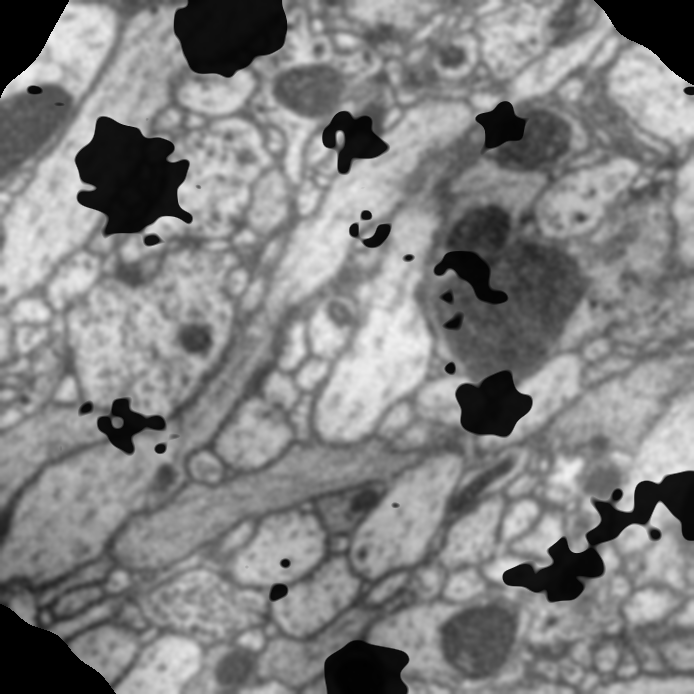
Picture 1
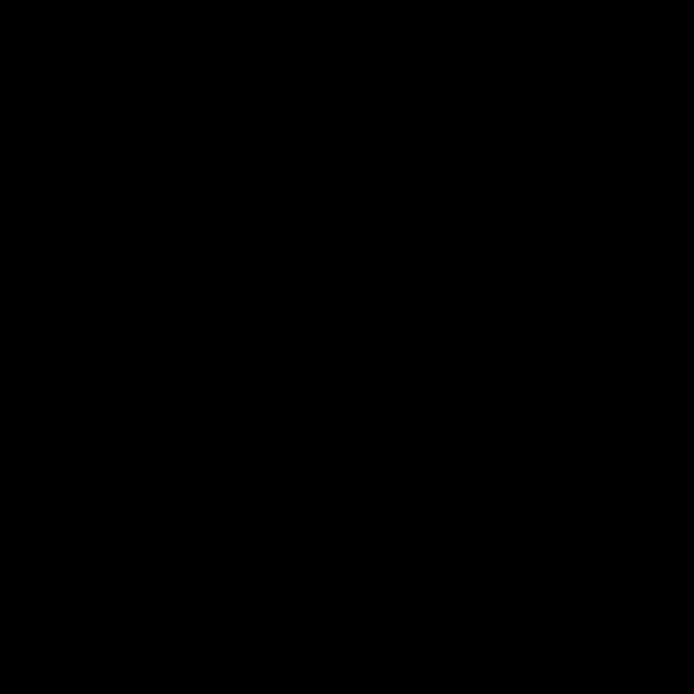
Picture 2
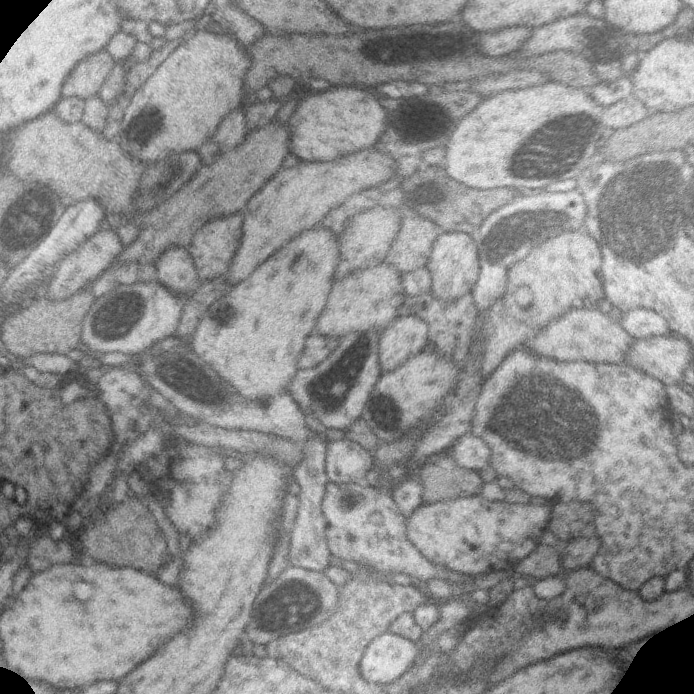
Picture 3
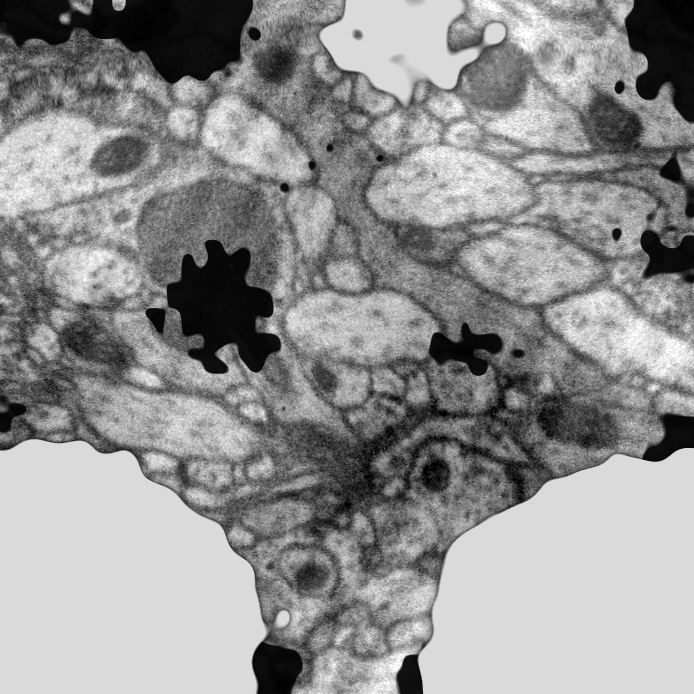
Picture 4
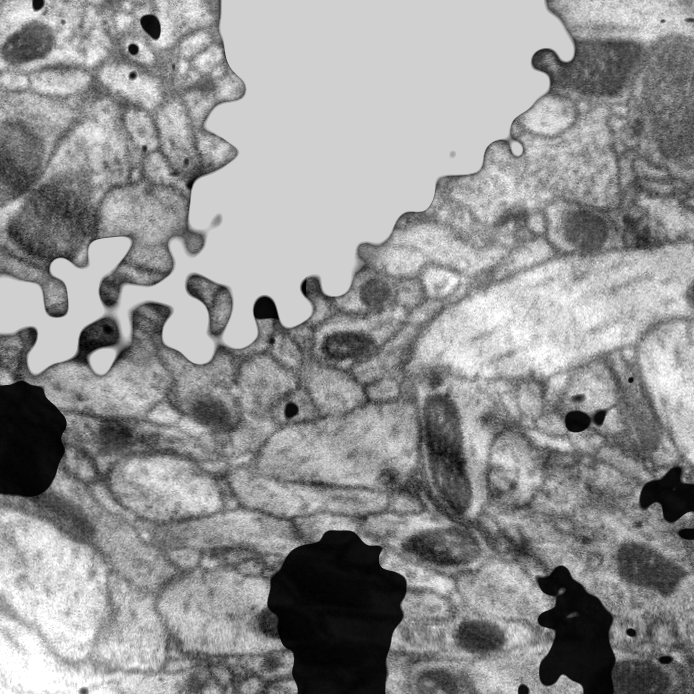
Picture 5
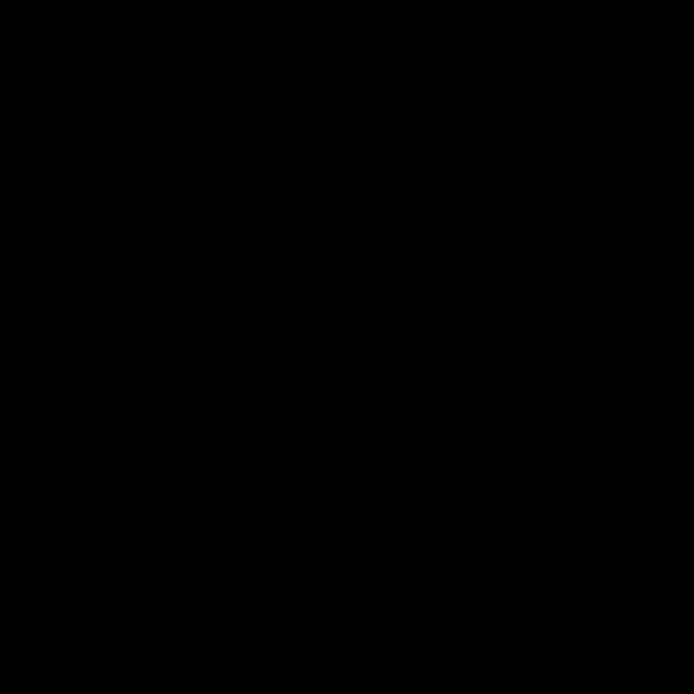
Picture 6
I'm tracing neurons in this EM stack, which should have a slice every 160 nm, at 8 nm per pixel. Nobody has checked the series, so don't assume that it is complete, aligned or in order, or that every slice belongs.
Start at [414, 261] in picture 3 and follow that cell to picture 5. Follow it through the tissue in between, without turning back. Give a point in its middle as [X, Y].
[263, 380]

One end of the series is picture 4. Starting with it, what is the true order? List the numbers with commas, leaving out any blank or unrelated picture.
4, 1, 5, 3

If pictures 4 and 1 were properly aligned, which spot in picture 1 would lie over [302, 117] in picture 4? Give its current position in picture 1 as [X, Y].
[543, 449]

